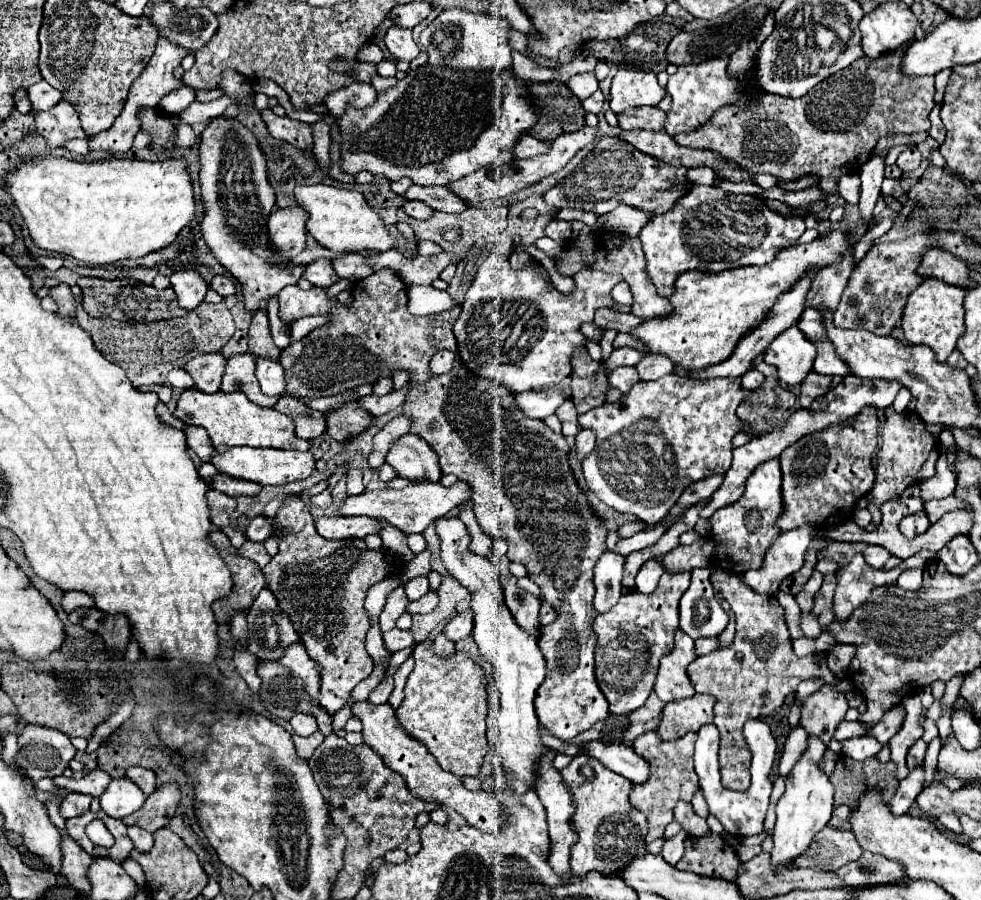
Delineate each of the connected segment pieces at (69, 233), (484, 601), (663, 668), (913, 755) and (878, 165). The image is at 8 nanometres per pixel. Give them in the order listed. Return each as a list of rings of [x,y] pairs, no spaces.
[[[42,158],[24,162],[14,174],[8,176],[4,186],[18,204],[28,232],[38,248],[64,252],[92,266],[112,264],[124,258],[142,258],[148,252],[166,248],[194,218],[194,194],[186,172],[186,162],[174,158],[164,162],[118,158],[104,162],[74,162],[66,158]]]
[[[436,518],[436,534],[440,536],[440,558],[446,570],[472,592],[470,608],[474,612],[472,638],[480,650],[480,656],[492,664],[500,688],[500,746],[502,766],[494,767],[494,774],[510,770],[510,786],[516,794],[534,788],[534,768],[544,744],[538,736],[538,716],[534,712],[534,696],[546,674],[546,660],[542,658],[536,636],[526,634],[510,614],[502,598],[500,576],[486,556],[470,552],[470,534],[460,518]]]
[[[676,630],[676,646],[668,656],[662,658],[658,678],[654,684],[654,692],[660,700],[684,700],[696,694],[688,678],[688,666],[696,658],[698,656],[694,640],[688,634],[682,634],[682,630]]]
[[[916,740],[912,746],[910,746],[910,750],[908,750],[908,756],[906,756],[906,762],[908,762],[908,768],[914,768],[914,766],[918,766],[918,764],[922,764],[922,760],[924,760],[924,754],[926,754],[926,748],[928,748],[928,744],[922,740]]]
[[[872,156],[862,168],[860,168],[862,188],[860,188],[860,220],[866,226],[866,222],[872,220],[872,210],[880,196],[880,184],[884,180],[884,158]]]

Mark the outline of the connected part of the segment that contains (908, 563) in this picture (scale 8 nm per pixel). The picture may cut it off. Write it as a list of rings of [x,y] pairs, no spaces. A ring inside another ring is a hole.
[[[926,550],[910,556],[908,560],[904,560],[900,566],[884,572],[884,570],[874,570],[872,566],[868,566],[862,558],[862,554],[856,554],[852,558],[852,562],[844,568],[840,568],[840,572],[836,574],[838,578],[838,586],[836,586],[836,594],[834,594],[834,614],[838,622],[844,622],[846,618],[850,618],[850,614],[864,602],[870,598],[872,590],[882,586],[882,584],[894,584],[898,580],[898,576],[902,574],[902,570],[906,568],[914,568],[920,566],[924,568],[930,560],[934,560],[936,554],[926,554]]]

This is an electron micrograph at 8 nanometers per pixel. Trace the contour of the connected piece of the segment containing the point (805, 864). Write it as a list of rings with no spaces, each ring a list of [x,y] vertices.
[[[826,826],[814,842],[806,848],[806,854],[798,856],[794,864],[798,868],[814,868],[814,870],[836,870],[848,862],[858,860],[862,848],[858,846],[854,834],[850,830]]]

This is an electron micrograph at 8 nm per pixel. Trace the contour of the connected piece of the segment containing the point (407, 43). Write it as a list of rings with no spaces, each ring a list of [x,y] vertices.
[[[392,26],[384,38],[388,52],[392,54],[394,60],[404,60],[404,62],[412,62],[418,54],[420,48],[418,44],[412,40],[412,32],[408,28],[398,28]]]

